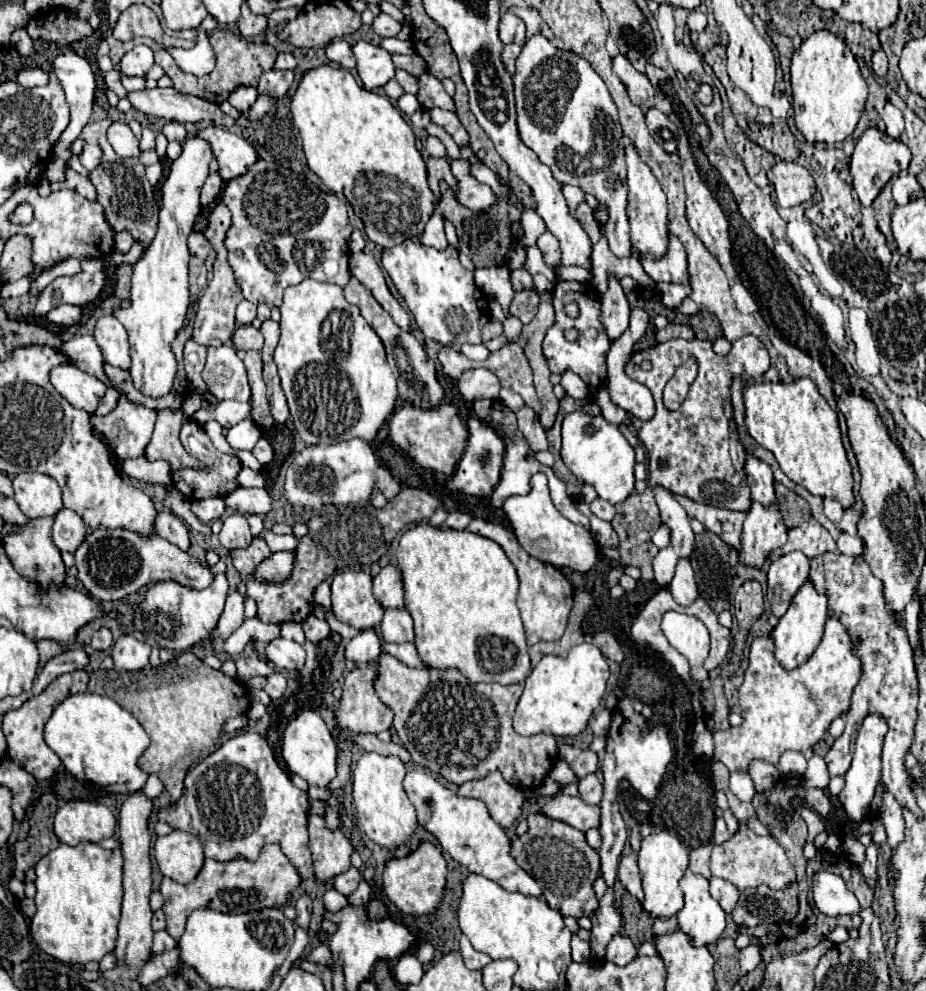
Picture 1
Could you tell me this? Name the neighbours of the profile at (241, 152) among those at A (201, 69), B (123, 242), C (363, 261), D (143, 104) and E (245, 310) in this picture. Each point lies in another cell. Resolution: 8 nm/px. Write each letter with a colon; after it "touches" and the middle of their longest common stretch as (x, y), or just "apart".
A: apart
B: apart
C: apart
D: touches (220, 126)
E: apart

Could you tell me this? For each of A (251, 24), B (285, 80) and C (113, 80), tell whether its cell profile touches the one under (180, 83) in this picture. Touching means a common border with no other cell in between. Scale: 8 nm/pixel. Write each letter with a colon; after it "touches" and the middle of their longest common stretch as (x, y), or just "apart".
A: touches (243, 36)
B: touches (260, 77)
C: apart

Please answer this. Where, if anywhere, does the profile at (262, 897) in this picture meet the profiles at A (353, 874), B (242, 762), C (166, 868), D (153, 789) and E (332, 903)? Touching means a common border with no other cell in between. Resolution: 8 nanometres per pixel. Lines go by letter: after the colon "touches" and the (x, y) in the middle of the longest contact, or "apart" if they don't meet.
A: apart
B: touches (258, 856)
C: touches (189, 881)
D: apart
E: apart

